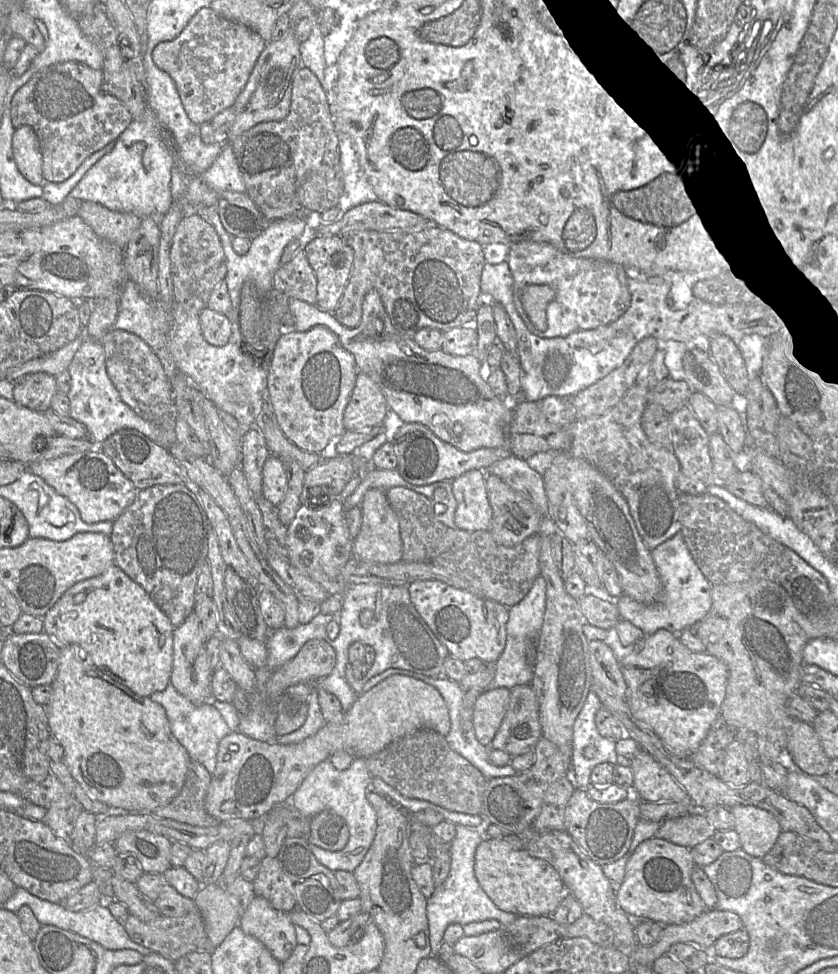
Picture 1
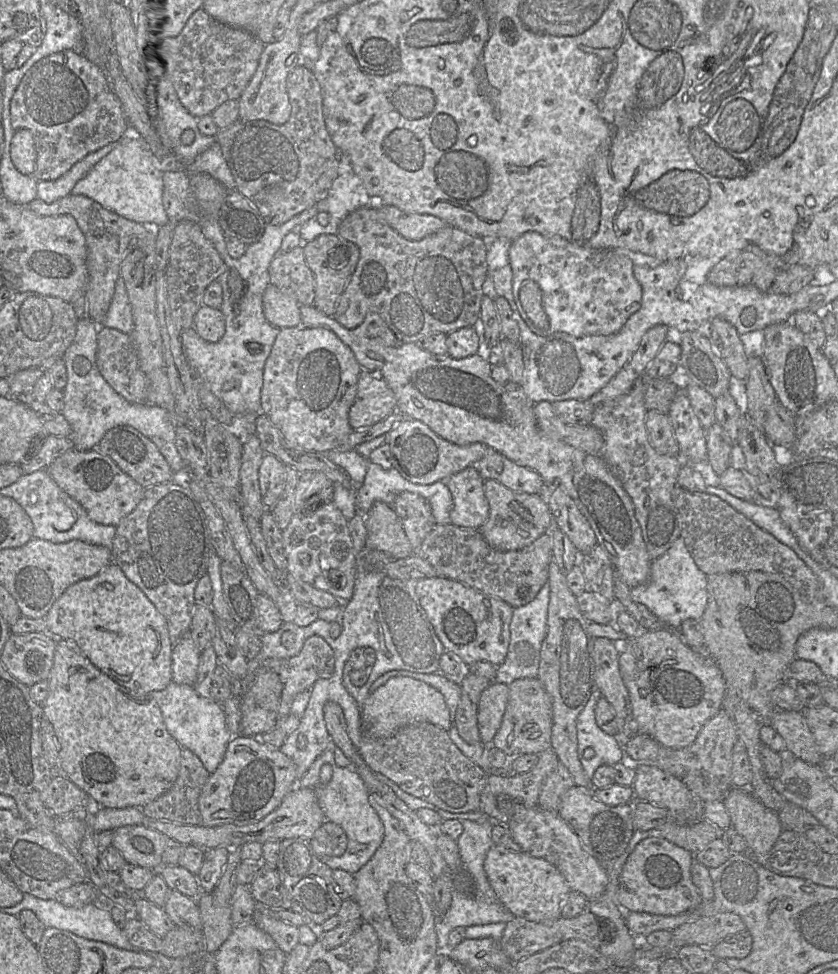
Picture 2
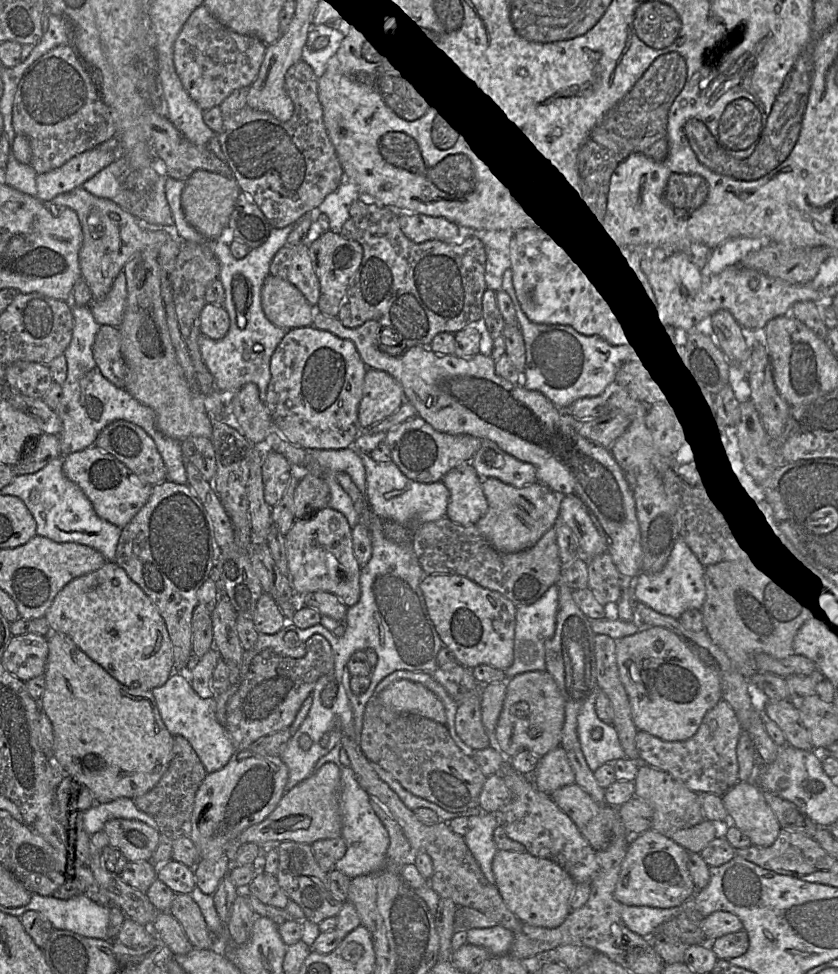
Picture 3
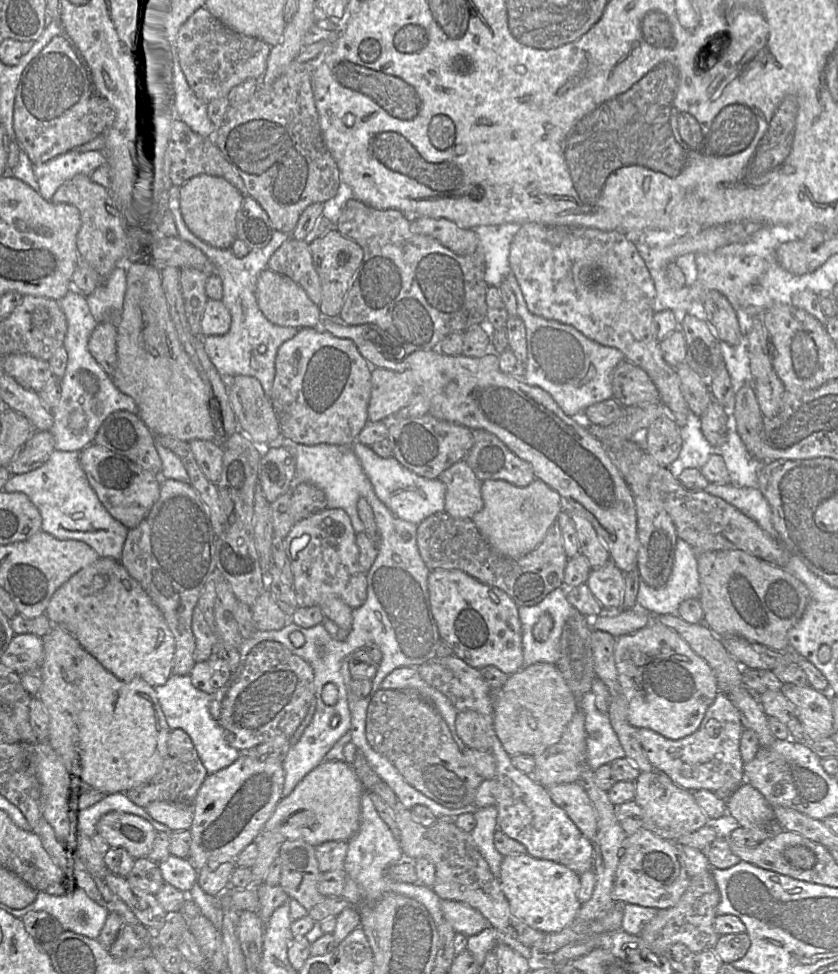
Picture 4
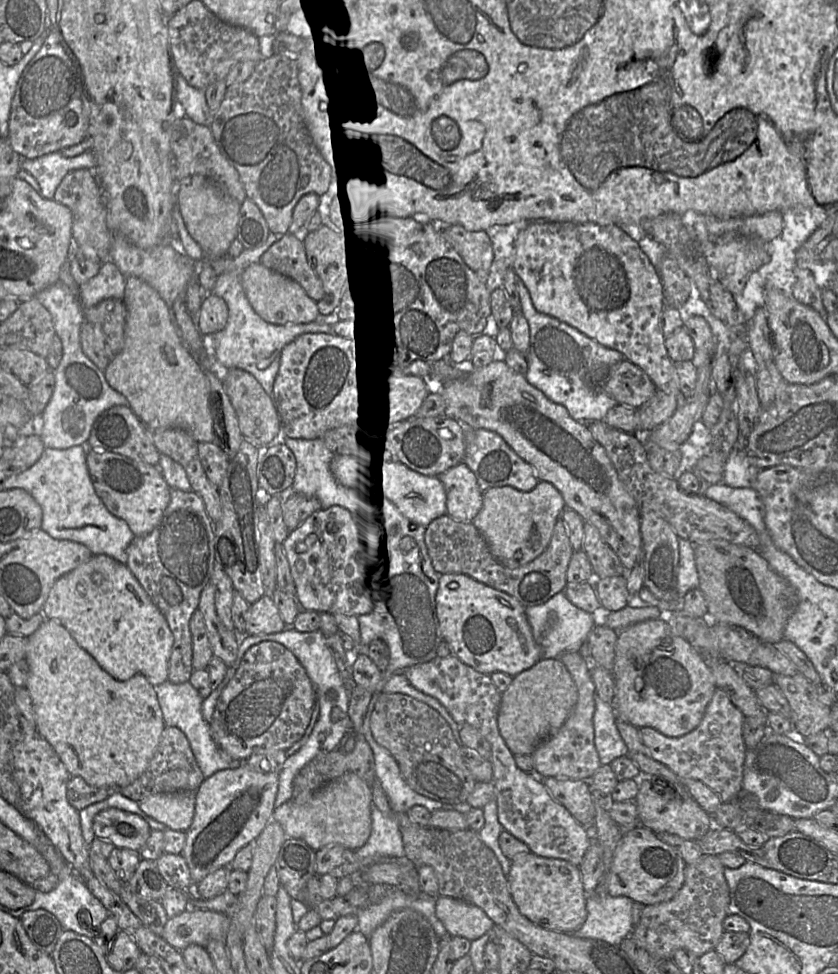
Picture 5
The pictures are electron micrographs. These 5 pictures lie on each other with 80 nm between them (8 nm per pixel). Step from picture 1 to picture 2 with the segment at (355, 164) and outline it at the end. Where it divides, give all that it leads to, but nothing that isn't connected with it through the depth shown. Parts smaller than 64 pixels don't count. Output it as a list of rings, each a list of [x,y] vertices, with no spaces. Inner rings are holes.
[[[340,156],[338,175],[326,197],[320,200],[315,207],[320,212],[327,212],[331,219],[327,226],[327,233],[338,233],[343,219],[361,207],[379,208],[384,204],[376,196],[370,196],[362,180],[353,171],[346,156]]]

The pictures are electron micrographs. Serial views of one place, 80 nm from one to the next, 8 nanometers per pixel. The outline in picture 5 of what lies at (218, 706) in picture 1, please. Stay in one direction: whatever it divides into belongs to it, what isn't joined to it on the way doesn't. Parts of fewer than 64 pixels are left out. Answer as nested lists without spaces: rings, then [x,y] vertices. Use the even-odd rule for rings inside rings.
[[[165,681],[155,686],[154,689],[157,694],[165,726],[177,727],[185,734],[189,741],[192,753],[205,779],[209,778],[215,772],[237,768],[244,764],[244,761],[235,761],[231,759],[222,752],[215,743],[211,735],[210,725],[202,716],[201,706],[203,698],[189,681],[178,684]]]

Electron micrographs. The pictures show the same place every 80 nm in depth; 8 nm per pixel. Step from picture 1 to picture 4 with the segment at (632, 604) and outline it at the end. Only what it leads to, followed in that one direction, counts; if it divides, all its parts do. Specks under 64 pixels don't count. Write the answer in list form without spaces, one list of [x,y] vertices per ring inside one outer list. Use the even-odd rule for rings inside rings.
[[[678,538],[671,574],[664,586],[652,588],[640,580],[636,602],[652,615],[677,615],[680,604],[701,593],[698,552]]]

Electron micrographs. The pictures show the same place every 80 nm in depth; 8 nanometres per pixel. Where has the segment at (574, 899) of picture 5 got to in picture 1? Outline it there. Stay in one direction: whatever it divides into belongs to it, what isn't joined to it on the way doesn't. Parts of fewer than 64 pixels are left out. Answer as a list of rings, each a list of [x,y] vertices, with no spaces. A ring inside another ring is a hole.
[[[486,837],[477,847],[474,862],[475,876],[494,904],[502,911],[516,916],[552,916],[566,894],[559,873],[545,860],[531,856],[525,849],[514,849],[507,842]]]

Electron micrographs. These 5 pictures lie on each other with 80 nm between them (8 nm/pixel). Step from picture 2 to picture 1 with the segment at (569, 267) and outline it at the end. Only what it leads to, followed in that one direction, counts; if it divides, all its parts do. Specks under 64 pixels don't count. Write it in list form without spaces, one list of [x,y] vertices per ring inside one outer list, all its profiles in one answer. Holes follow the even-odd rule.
[[[523,241],[511,246],[507,262],[513,276],[515,307],[528,330],[540,337],[566,337],[576,331],[606,326],[616,321],[630,307],[628,270],[619,264],[570,256],[551,244],[533,241]],[[529,284],[547,284],[555,290],[555,298],[547,307],[548,327],[545,331],[540,331],[533,325],[522,305],[522,291]]]

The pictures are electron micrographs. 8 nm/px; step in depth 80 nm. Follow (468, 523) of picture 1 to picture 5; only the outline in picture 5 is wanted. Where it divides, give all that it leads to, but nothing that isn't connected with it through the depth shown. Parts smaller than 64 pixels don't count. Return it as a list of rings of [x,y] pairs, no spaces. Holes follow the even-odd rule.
[[[461,462],[437,477],[445,488],[447,514],[459,521],[473,521],[483,504],[483,492],[474,473]]]

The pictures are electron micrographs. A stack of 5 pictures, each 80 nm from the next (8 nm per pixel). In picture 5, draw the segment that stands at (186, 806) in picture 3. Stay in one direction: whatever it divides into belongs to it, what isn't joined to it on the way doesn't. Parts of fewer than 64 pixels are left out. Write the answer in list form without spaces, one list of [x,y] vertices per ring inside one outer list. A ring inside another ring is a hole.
[[[165,726],[147,769],[135,781],[118,791],[128,799],[140,802],[153,794],[196,792],[204,779],[185,734],[177,727]]]

